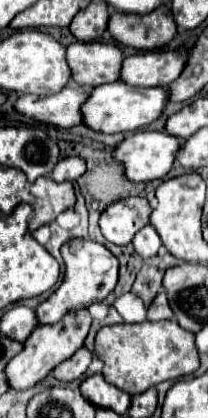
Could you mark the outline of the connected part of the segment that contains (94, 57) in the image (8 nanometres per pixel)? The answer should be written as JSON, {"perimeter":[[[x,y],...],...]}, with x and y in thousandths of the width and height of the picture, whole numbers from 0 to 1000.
{"perimeter":[[[346,103],[317,117],[346,165],[322,206],[380,208],[433,220],[471,203],[577,194],[596,127],[538,103]]]}

